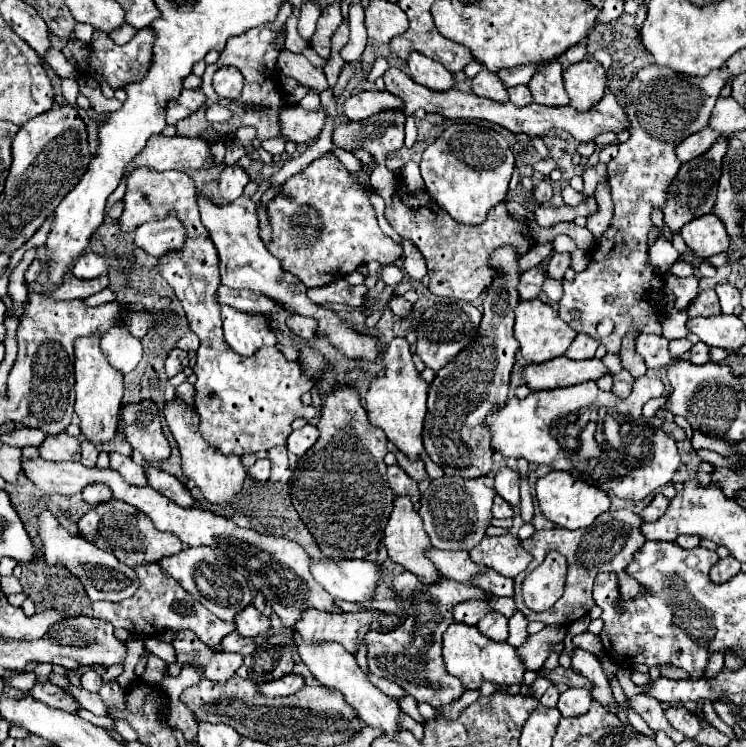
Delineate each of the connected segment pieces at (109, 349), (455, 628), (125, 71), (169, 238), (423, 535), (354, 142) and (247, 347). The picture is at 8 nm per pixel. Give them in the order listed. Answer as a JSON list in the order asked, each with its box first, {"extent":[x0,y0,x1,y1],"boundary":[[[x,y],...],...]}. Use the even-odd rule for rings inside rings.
[{"extent":[100,327,142,375],"boundary":[[[112,327],[100,339],[100,349],[106,355],[112,367],[118,367],[122,375],[128,375],[136,369],[138,361],[142,359],[142,345],[134,339],[126,327]]]},{"extent":[442,623,524,689],"boundary":[[[452,623],[444,633],[444,649],[442,649],[446,671],[460,677],[466,689],[478,689],[482,681],[494,681],[500,685],[522,683],[524,677],[524,663],[516,651],[506,641],[492,641],[478,631],[474,625]]]},{"extent":[88,27,156,89],"boundary":[[[144,27],[144,29],[140,29],[134,37],[132,37],[132,41],[128,41],[126,45],[116,45],[110,37],[108,37],[108,33],[104,33],[104,31],[94,31],[94,35],[92,35],[92,53],[90,53],[90,67],[88,67],[88,75],[92,75],[92,77],[98,77],[98,79],[102,79],[102,75],[104,75],[104,79],[114,87],[114,89],[118,89],[118,87],[124,87],[126,83],[134,83],[134,81],[140,81],[140,79],[144,79],[144,75],[148,73],[148,67],[152,65],[152,43],[156,41],[156,37],[154,37],[154,31],[150,29],[150,27]]]},{"extent":[134,213,188,257],"boundary":[[[168,213],[160,221],[140,225],[134,235],[134,243],[154,257],[162,257],[168,251],[178,251],[186,243],[186,239],[188,231],[184,223],[180,223],[180,219],[172,213]]]},{"extent":[384,497,440,583],"boundary":[[[396,497],[394,499],[394,511],[388,519],[388,525],[384,529],[384,545],[388,549],[388,557],[394,563],[400,563],[404,569],[412,571],[422,583],[436,583],[440,581],[440,573],[436,571],[436,567],[432,565],[432,561],[426,557],[426,551],[432,549],[432,543],[428,539],[428,533],[424,531],[424,523],[418,515],[418,511],[414,511],[414,505],[408,497]]]},{"extent":[332,111,404,165],"boundary":[[[388,111],[386,115],[366,119],[364,123],[342,121],[334,129],[332,141],[344,151],[366,149],[380,165],[386,161],[388,153],[394,153],[404,145],[404,123],[402,111]]]},{"extent":[222,307,276,355],"boundary":[[[222,307],[222,329],[226,343],[238,355],[256,355],[264,345],[276,345],[276,335],[266,327],[262,315],[242,313],[232,307]]]}]

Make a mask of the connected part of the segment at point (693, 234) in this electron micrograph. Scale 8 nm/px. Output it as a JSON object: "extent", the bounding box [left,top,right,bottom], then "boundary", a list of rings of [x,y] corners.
{"extent":[680,213,730,259],"boundary":[[[714,213],[694,219],[680,233],[682,233],[686,245],[694,251],[694,255],[704,257],[704,259],[708,259],[720,251],[726,251],[730,245],[730,237],[724,229],[724,223]]]}

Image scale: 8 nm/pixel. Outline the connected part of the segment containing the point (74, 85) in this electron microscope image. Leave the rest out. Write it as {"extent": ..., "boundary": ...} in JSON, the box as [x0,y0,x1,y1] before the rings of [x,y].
{"extent":[61,79,79,105],"boundary":[[[62,79],[61,90],[65,100],[69,104],[74,105],[79,93],[79,87],[76,79]]]}

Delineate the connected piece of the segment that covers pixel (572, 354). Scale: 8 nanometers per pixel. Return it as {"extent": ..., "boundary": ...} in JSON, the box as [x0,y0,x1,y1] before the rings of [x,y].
{"extent":[566,333,598,361],"boundary":[[[578,333],[576,339],[572,341],[572,345],[568,347],[566,351],[566,357],[568,359],[574,359],[574,361],[582,361],[582,359],[592,359],[594,353],[598,349],[598,341],[584,335],[584,333]]]}

